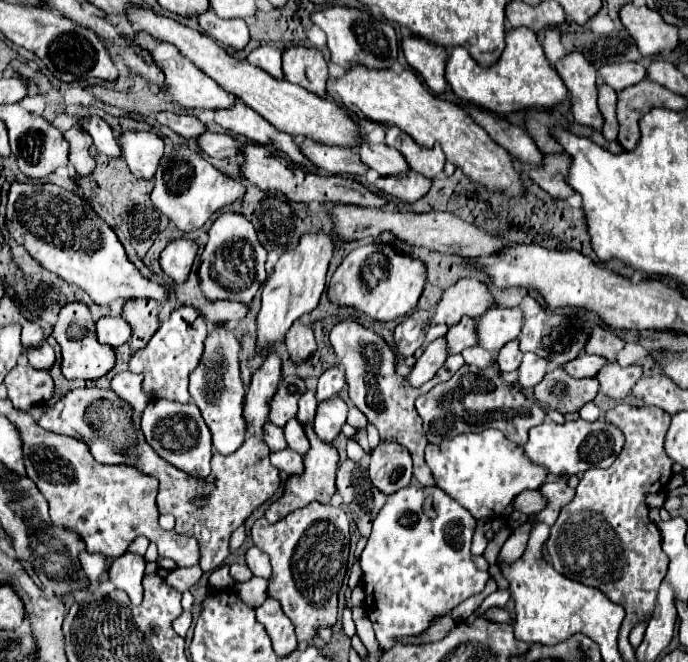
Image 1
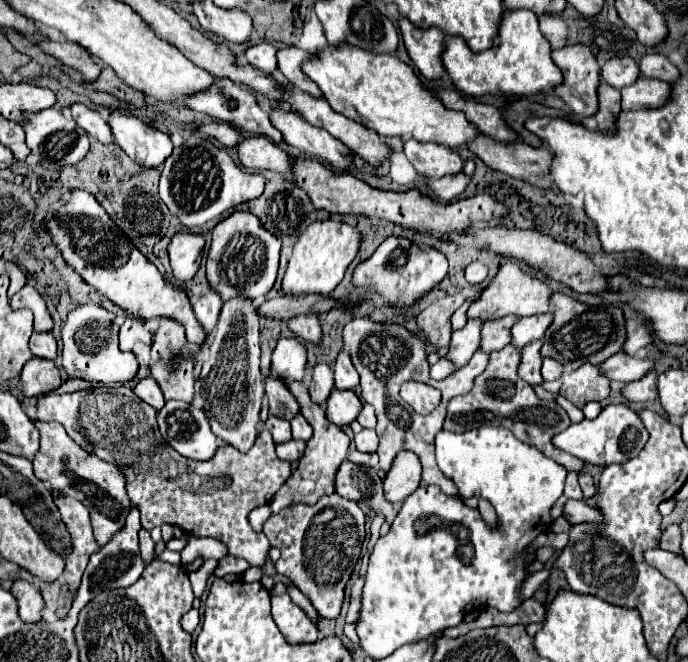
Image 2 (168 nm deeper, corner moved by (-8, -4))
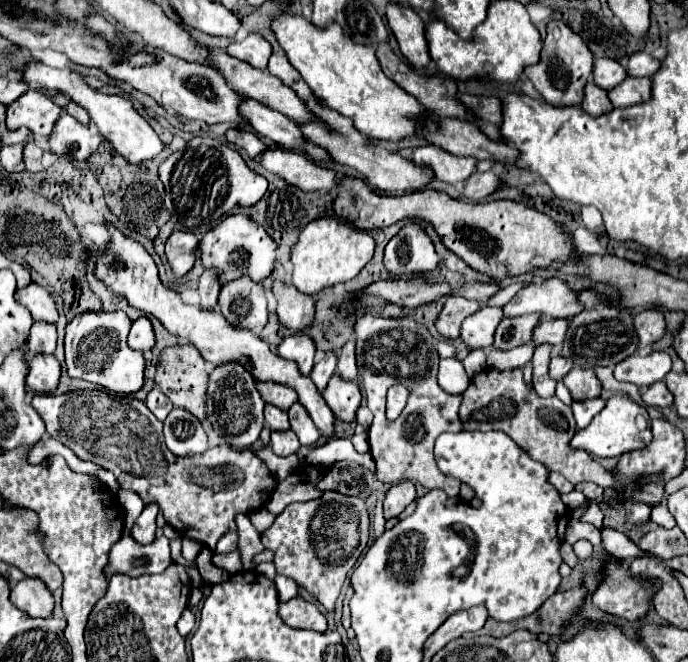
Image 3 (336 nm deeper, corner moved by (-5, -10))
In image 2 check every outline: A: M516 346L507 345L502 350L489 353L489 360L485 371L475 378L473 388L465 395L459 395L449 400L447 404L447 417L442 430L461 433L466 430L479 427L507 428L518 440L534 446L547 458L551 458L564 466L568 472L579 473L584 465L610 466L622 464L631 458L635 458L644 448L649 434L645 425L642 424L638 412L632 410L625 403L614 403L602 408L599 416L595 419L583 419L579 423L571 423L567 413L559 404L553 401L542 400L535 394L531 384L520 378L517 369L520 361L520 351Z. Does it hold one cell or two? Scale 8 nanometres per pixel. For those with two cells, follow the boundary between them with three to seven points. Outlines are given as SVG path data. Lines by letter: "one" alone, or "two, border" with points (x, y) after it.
A: two, border (571, 424), (559, 431), (551, 439), (551, 442), (555, 447), (574, 455), (584, 464)

